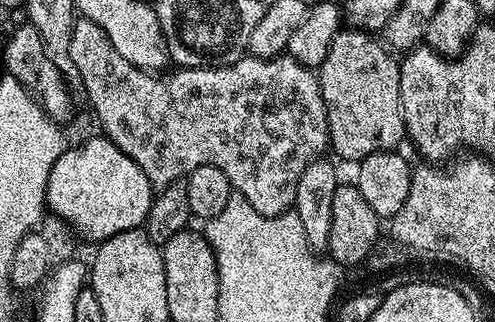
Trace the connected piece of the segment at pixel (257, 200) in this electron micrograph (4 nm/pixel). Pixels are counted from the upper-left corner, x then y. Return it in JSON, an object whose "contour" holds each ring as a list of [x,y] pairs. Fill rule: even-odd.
{"contour":[[[83,17],[77,20],[71,24],[70,61],[78,69],[82,91],[88,94],[88,103],[104,130],[103,138],[118,145],[146,173],[152,188],[164,188],[199,167],[217,167],[232,182],[233,192],[254,205],[258,213],[274,219],[295,208],[302,173],[330,147],[320,81],[309,68],[285,53],[275,59],[245,57],[224,67],[185,67],[176,69],[172,79],[160,79],[164,77],[138,69],[121,57],[94,21]]]}

